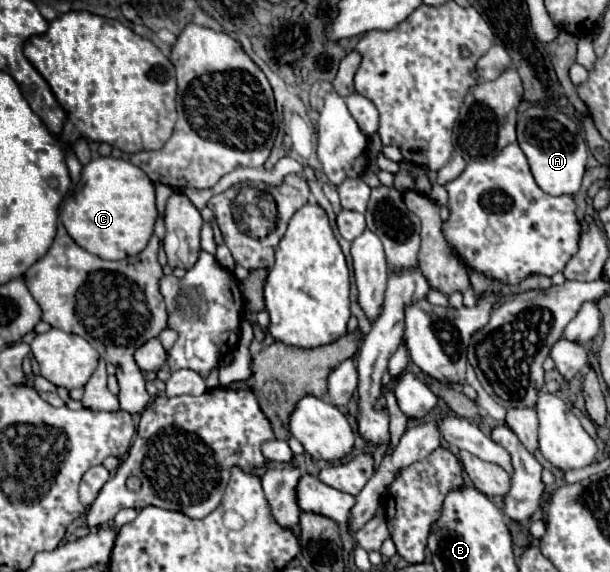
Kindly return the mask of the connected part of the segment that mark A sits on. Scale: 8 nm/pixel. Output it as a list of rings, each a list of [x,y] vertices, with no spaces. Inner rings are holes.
[[[528,104],[526,110],[518,114],[518,146],[522,148],[536,184],[550,196],[576,194],[582,184],[588,146],[578,132],[572,118],[558,112],[552,104]]]

